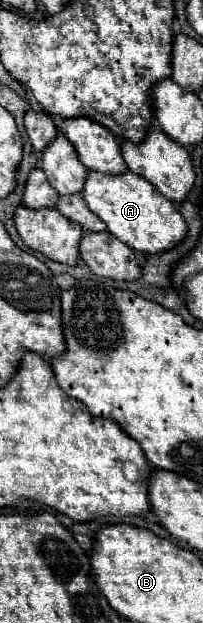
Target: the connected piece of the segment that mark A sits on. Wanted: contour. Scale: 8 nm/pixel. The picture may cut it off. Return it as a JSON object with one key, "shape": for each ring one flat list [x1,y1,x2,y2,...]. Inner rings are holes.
{"shape":[[89,171,81,195,91,211,103,219,111,235,143,255,159,255,169,251,187,235,187,225,179,209,175,209,175,205,165,199,147,179,141,179,141,175,133,171,125,171,125,175,101,175,97,171]]}

